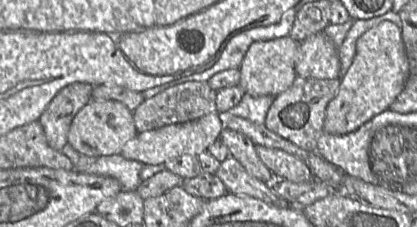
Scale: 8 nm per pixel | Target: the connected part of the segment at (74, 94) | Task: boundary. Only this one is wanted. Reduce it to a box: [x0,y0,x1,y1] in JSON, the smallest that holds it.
[38,82,94,151]

